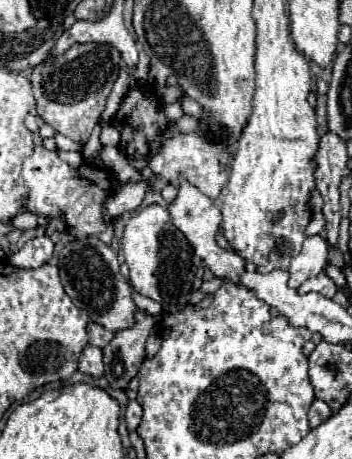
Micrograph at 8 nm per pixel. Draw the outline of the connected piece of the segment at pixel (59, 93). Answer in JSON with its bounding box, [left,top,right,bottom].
[33,43,121,143]

